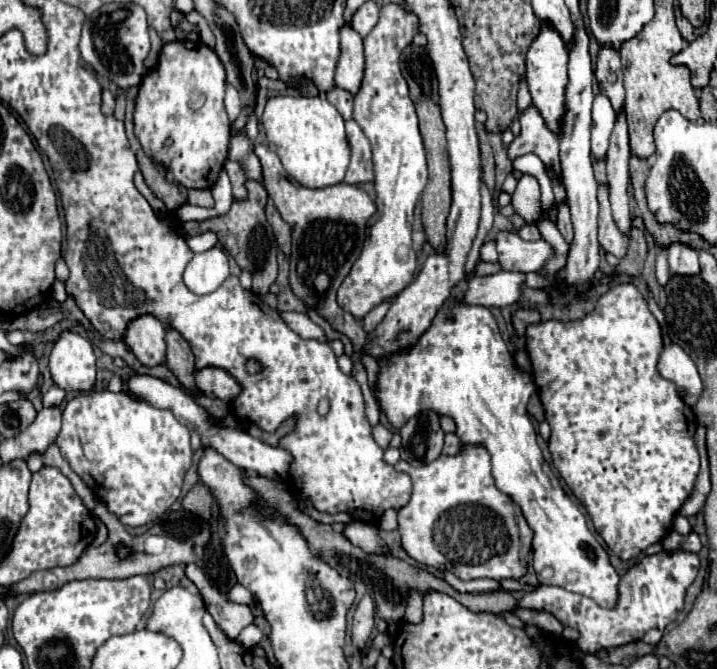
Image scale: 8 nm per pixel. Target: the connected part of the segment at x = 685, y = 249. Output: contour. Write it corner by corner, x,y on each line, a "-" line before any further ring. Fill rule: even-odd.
673,242
669,246
669,266
671,274
699,274
697,250
683,242

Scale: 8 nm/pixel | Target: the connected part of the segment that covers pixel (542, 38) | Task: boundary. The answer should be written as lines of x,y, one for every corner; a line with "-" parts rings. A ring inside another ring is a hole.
541,24
539,36
533,40
527,54
527,84
533,104
539,108
541,116
553,132
559,132
561,118
565,114
565,84
567,84
567,48
561,34
551,24

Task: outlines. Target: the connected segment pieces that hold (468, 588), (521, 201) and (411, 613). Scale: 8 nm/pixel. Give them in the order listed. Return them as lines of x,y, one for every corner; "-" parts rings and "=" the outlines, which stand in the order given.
445,570
443,574
445,574
445,580
459,592
493,592
493,590
501,588
501,584
497,580
491,580
491,578
479,578
479,580
463,582
449,570
=
522,175
511,204
525,222
537,222
541,218
540,186
533,176
=
409,590
409,598
407,598
407,610
405,610
405,622
417,624
423,618
423,608
421,608
423,596
417,590

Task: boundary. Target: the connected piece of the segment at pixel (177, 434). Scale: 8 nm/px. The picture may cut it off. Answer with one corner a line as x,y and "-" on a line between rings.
93,390
93,392
87,392
87,394
79,394
79,396
75,396
73,400
67,402
67,406
65,406
65,410
63,410
63,428
61,428
59,436
57,436
57,446
59,446
61,454
67,458
67,462
71,464
71,468
73,468
73,470
79,474
79,478
93,490
93,494
107,506
107,510
113,512
113,514
119,518
119,522
121,522
123,526
135,528
135,526
149,524
149,522
157,520
159,516
163,516
163,514
171,508
171,504
179,498
185,472
189,470
191,458
193,458
189,440
191,440
189,428
185,428
181,422
177,422
177,418
173,416
173,412
169,412
169,410
159,410
159,408
151,406
149,402
145,402
145,400
133,398
133,396
127,394
127,392
113,394
113,392
109,392
109,390

